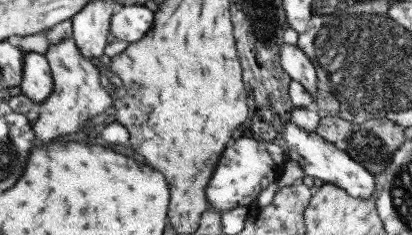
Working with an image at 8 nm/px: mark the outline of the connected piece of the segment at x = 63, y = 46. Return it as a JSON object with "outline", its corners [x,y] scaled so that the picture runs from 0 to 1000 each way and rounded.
{"outline":[[[172,153],[119,187],[104,238],[121,289],[129,374],[124,400],[95,443],[95,485],[75,532],[87,604],[114,617],[129,596],[158,596],[163,579],[197,562],[201,519],[265,468],[265,455],[274,460],[274,421],[252,366],[252,323],[240,323],[233,272],[192,230]]]}

